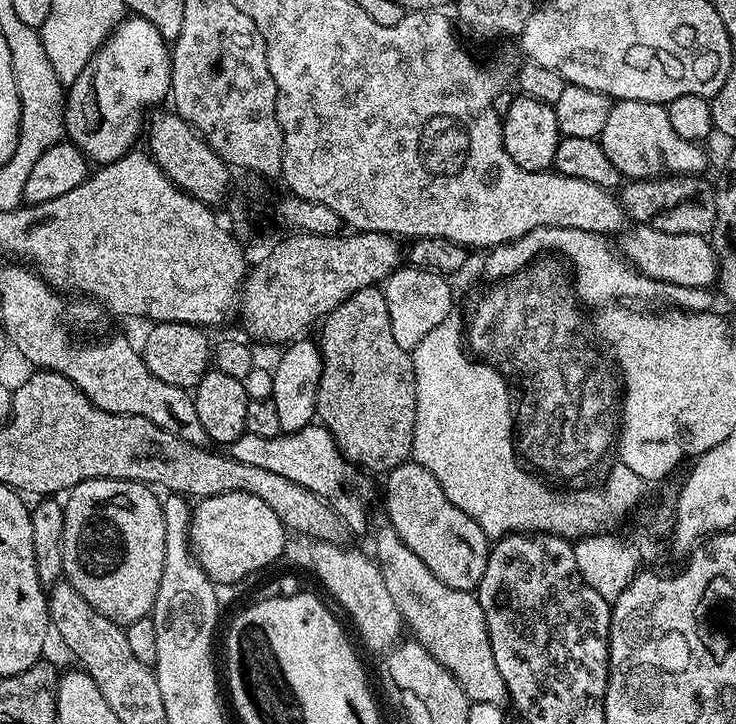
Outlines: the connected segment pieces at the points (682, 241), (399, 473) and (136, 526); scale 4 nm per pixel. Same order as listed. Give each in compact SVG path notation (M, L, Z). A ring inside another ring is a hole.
M636 224L625 227L619 233L618 251L633 268L652 280L661 280L664 284L673 284L683 288L711 289L718 280L716 251L705 237L694 234L666 234L654 230L648 224Z
M409 458L396 468L391 468L383 477L384 508L388 511L387 523L392 525L398 538L426 564L438 579L454 590L472 592L479 588L480 579L486 570L486 562L490 551L490 537L484 533L482 526L470 518L470 514L462 514L446 494L442 494L442 486L438 486L438 478L426 470L426 466L417 464Z
M97 478L76 484L64 506L63 579L98 614L127 626L145 619L158 598L166 558L166 522L161 497L138 480Z

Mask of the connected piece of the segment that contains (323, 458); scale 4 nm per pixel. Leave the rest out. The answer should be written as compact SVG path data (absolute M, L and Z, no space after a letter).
M309 426L297 432L285 432L276 436L255 436L252 430L245 431L244 435L237 438L230 446L230 455L238 462L246 462L249 466L259 466L261 470L271 470L273 474L282 474L282 478L290 478L290 482L298 482L298 486L306 486L318 498L322 498L348 526L349 533L364 532L368 528L368 512L364 509L364 500L352 488L344 488L344 476L354 471L353 465L344 459L336 440L323 426Z

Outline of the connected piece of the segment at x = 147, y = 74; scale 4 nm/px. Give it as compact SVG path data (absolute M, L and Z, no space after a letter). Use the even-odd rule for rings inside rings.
M135 14L121 20L104 41L104 46L86 62L86 70L78 74L74 83L67 85L64 106L67 139L78 145L89 161L100 166L133 151L137 147L136 139L139 136L141 139L146 113L169 99L171 72L170 44L158 34L158 26Z

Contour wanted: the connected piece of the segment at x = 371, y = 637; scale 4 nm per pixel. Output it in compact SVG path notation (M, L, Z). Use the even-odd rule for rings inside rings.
M322 540L313 545L312 568L317 578L324 583L325 590L352 615L365 646L391 649L401 639L402 617L398 606L394 606L394 598L390 598L390 590L386 590L386 582L382 582L380 565L369 553L367 556L356 548L344 548L348 546L340 542Z

